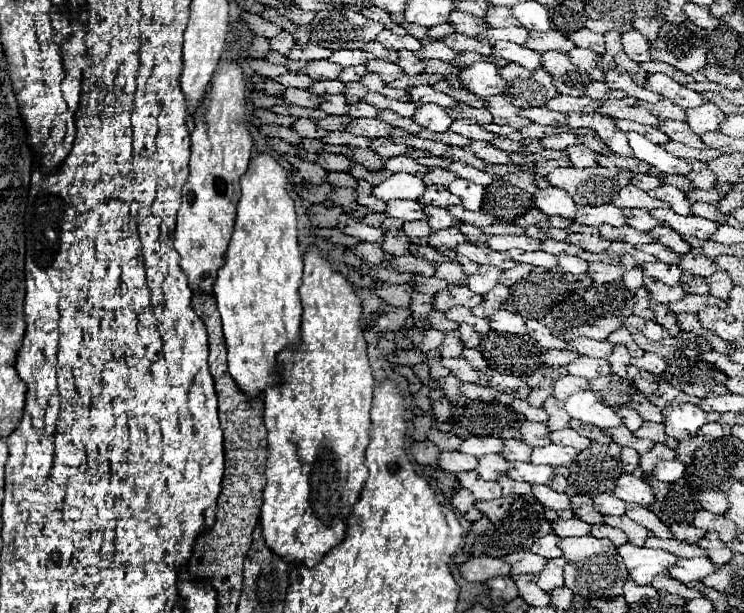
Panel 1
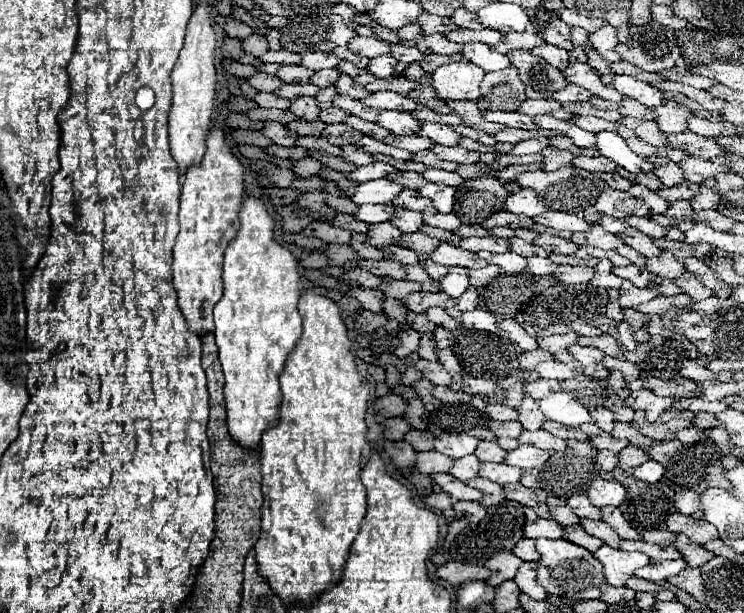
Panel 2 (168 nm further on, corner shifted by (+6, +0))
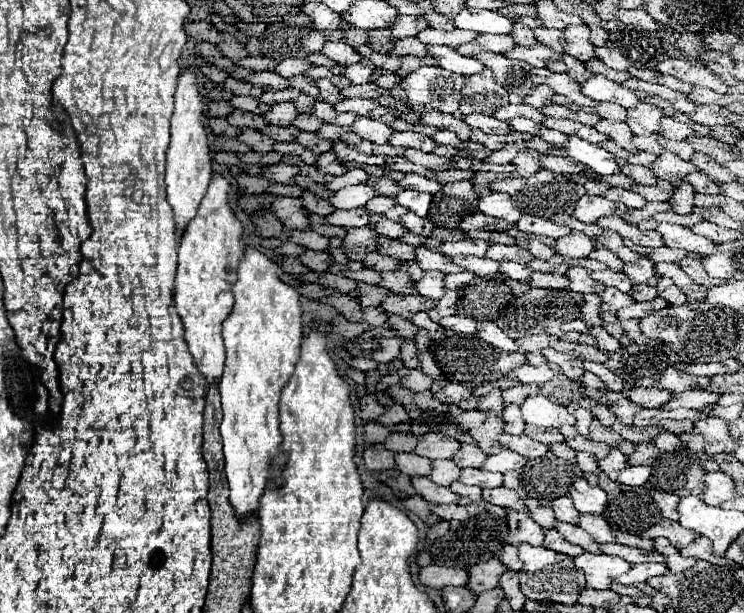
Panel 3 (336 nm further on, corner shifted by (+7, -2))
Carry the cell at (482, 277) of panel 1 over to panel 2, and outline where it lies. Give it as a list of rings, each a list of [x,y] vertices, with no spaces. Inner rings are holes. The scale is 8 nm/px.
[[[449,268],[449,272],[439,280],[439,288],[441,292],[453,296],[453,298],[459,298],[469,286],[469,278],[467,278],[467,270],[465,268]]]

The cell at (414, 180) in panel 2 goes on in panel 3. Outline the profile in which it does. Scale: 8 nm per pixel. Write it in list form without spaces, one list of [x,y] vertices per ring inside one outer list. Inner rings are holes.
[[[378,178],[376,184],[374,184],[374,188],[382,196],[396,196],[396,194],[400,194],[404,190],[402,186],[398,186],[396,180],[390,180],[390,178]]]

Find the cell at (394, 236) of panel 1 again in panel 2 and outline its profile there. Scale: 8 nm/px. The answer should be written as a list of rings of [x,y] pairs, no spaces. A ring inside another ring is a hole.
[[[351,234],[349,246],[351,246],[361,258],[367,258],[367,260],[383,260],[383,252],[377,250],[377,248],[373,248],[363,234]]]

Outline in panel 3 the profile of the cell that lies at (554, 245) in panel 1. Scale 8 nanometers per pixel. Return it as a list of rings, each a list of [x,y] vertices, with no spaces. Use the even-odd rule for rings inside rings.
[[[492,244],[490,250],[486,252],[486,258],[492,258],[492,260],[514,260],[514,262],[520,262],[520,264],[530,264],[534,260],[534,256],[528,252],[528,250],[522,250],[518,246],[504,246],[504,244]]]

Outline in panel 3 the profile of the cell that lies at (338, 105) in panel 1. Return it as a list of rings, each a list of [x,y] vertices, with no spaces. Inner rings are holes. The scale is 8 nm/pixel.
[[[280,102],[280,104],[274,104],[272,110],[268,114],[264,114],[264,118],[276,126],[290,126],[298,114],[300,112],[294,106],[294,102]]]

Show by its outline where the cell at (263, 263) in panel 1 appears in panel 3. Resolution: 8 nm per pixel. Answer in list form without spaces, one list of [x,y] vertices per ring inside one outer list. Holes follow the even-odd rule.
[[[246,246],[244,256],[238,264],[238,278],[232,284],[232,294],[236,298],[232,312],[222,322],[222,336],[226,346],[226,362],[224,374],[220,378],[220,394],[222,394],[222,412],[224,420],[220,424],[220,434],[224,442],[226,456],[226,478],[230,486],[230,502],[236,508],[238,516],[248,516],[258,510],[258,500],[266,488],[266,482],[274,478],[280,482],[280,468],[284,464],[284,454],[280,452],[280,390],[288,376],[294,372],[300,354],[302,340],[302,308],[300,308],[300,292],[298,288],[280,280],[280,266],[272,262],[260,250]]]

